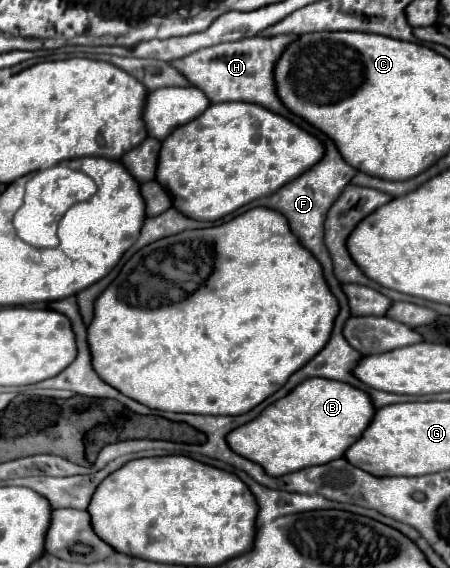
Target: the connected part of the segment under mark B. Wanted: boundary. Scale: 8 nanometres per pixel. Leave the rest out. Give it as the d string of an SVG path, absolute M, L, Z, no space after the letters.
M306 379L284 399L268 405L260 417L234 429L226 439L232 451L258 463L270 477L340 459L370 425L376 407L368 393L330 379Z

